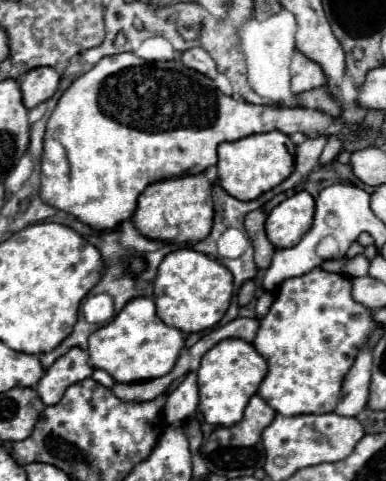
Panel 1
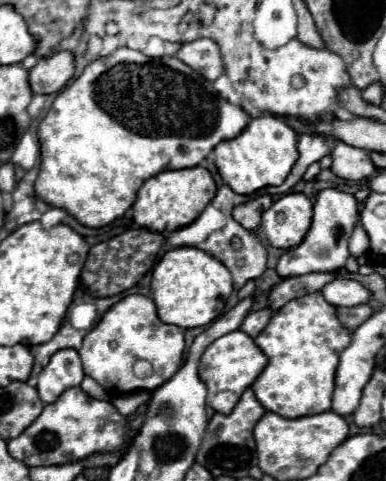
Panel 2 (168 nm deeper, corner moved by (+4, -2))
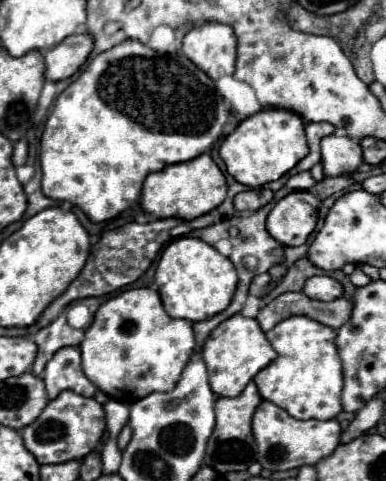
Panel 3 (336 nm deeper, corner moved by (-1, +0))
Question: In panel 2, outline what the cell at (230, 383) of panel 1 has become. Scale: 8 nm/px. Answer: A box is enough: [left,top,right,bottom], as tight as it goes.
[199,330,267,412]

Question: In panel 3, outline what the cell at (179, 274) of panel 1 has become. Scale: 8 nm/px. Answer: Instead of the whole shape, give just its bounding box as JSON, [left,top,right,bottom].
[154,236,238,322]

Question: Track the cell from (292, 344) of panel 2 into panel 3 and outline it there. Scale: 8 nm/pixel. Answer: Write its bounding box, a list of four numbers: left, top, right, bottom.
[254,316,342,420]

